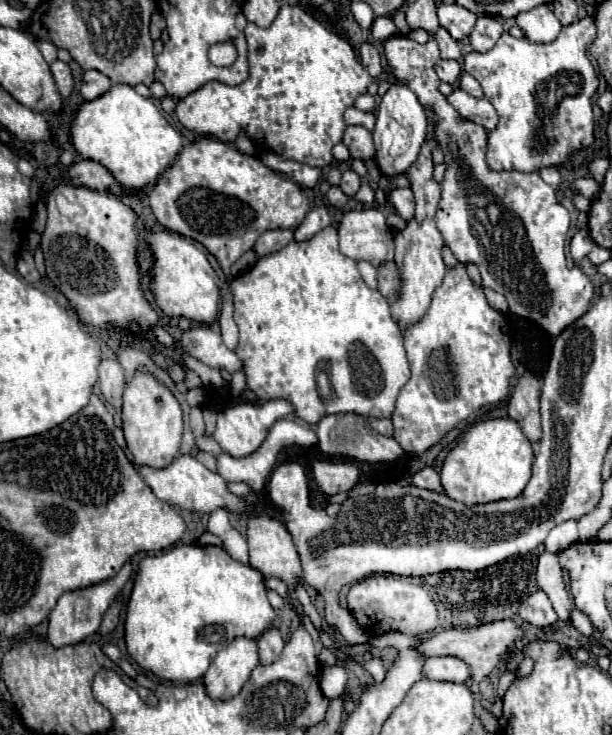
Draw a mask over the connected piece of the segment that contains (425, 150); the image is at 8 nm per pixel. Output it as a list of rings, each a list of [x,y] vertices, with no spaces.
[[[434,139],[426,141],[422,145],[418,161],[406,171],[406,177],[412,183],[412,191],[416,197],[416,215],[412,221],[408,221],[406,229],[394,237],[394,241],[396,241],[396,267],[400,271],[402,289],[398,291],[396,299],[390,303],[390,313],[396,321],[396,325],[400,327],[400,331],[418,323],[424,317],[424,313],[430,307],[430,297],[432,297],[434,289],[442,283],[444,273],[446,273],[446,265],[444,265],[444,259],[440,255],[444,241],[442,241],[442,235],[434,223],[434,213],[436,213],[436,205],[440,199],[440,185],[436,181],[432,181],[432,169],[434,169],[432,149],[434,147],[436,147]]]

